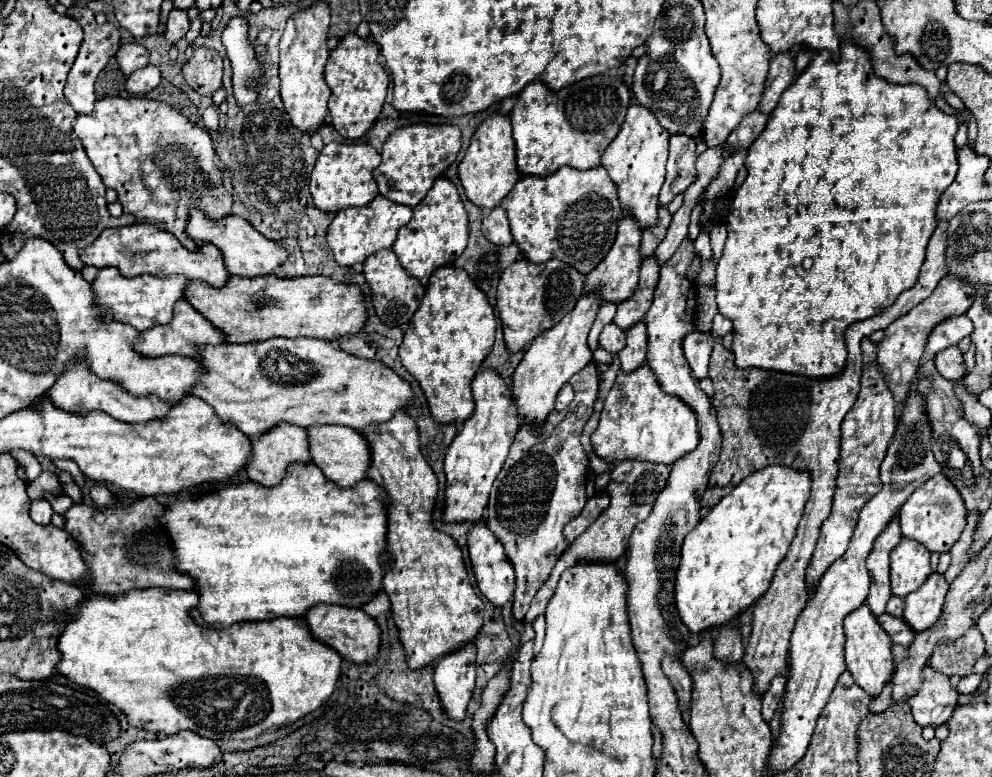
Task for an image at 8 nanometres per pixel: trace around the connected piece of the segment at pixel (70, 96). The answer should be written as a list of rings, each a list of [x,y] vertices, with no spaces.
[[[76,4],[72,8],[68,8],[68,16],[76,18],[80,22],[80,26],[84,28],[84,42],[80,46],[80,52],[68,72],[68,80],[66,80],[66,88],[64,88],[64,96],[70,102],[70,106],[78,112],[78,114],[90,114],[94,110],[94,82],[96,76],[100,74],[100,70],[108,64],[108,60],[116,54],[116,50],[120,48],[120,32],[118,28],[114,28],[112,24],[102,24],[98,26],[94,20],[94,12],[86,6],[78,8]]]

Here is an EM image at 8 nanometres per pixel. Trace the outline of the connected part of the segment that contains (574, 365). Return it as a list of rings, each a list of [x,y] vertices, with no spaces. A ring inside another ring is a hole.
[[[592,290],[588,294],[584,292],[578,298],[576,306],[558,324],[536,336],[526,348],[526,354],[514,372],[512,384],[512,394],[518,402],[518,414],[522,416],[522,422],[542,424],[548,412],[554,410],[558,390],[592,360],[592,350],[588,348],[586,338],[596,318],[598,306],[600,306],[600,290]]]

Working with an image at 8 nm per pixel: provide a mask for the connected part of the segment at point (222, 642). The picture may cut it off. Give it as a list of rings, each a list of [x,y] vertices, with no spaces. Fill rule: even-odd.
[[[130,590],[128,594],[124,594],[124,598],[108,598],[108,594],[92,594],[92,598],[84,598],[80,610],[74,614],[74,618],[70,620],[70,624],[66,626],[64,634],[58,640],[58,648],[62,652],[58,672],[68,676],[74,684],[92,688],[106,702],[118,706],[128,716],[128,722],[136,728],[150,730],[158,736],[162,734],[172,736],[178,734],[180,730],[192,730],[210,740],[222,740],[222,738],[248,740],[264,732],[282,728],[320,708],[336,690],[336,684],[342,676],[342,656],[330,646],[316,640],[304,618],[276,618],[276,622],[260,622],[260,626],[230,626],[228,630],[212,630],[198,626],[190,616],[190,610],[198,606],[196,602],[198,602],[198,594],[194,590]]]

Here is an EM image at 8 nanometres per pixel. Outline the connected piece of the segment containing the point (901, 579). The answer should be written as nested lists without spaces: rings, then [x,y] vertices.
[[[902,538],[890,552],[890,582],[896,596],[906,596],[916,590],[930,572],[930,550],[924,544],[912,538]]]

